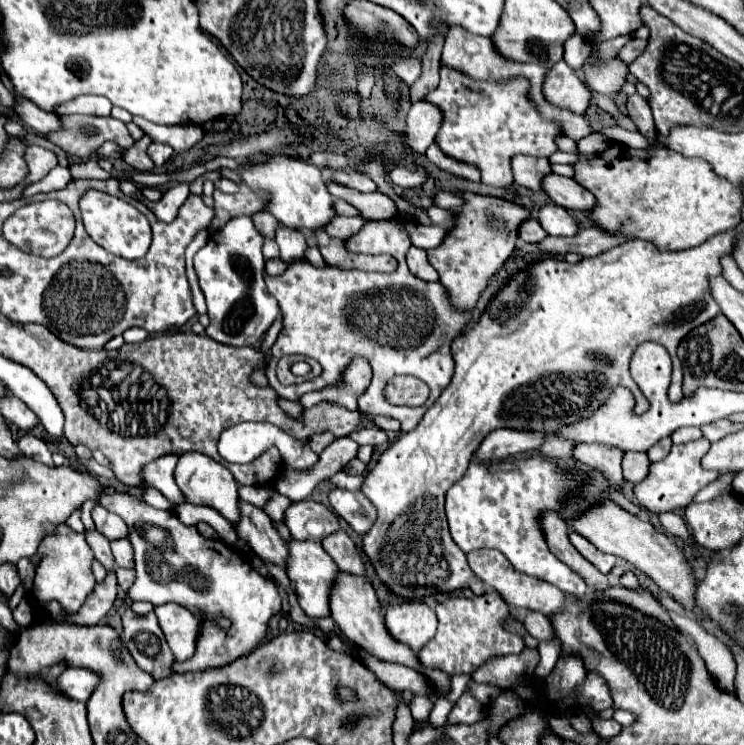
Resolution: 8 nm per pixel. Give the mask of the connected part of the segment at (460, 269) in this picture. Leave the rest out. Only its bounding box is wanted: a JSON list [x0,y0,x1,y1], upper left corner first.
[428,193,530,311]

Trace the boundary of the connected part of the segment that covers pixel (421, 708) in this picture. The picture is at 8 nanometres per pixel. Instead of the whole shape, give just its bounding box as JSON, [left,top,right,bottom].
[411,694,433,722]

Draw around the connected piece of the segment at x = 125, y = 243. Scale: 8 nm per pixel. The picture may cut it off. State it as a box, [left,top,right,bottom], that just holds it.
[80,189,152,259]

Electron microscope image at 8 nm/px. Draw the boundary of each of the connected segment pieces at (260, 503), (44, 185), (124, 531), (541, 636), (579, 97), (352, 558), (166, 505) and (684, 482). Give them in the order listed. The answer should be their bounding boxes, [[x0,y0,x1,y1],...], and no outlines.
[[240,487,272,509],[24,165,72,197],[94,505,128,541],[524,611,554,641],[546,61,592,113],[322,531,366,575],[144,487,174,511],[634,437,716,513]]

